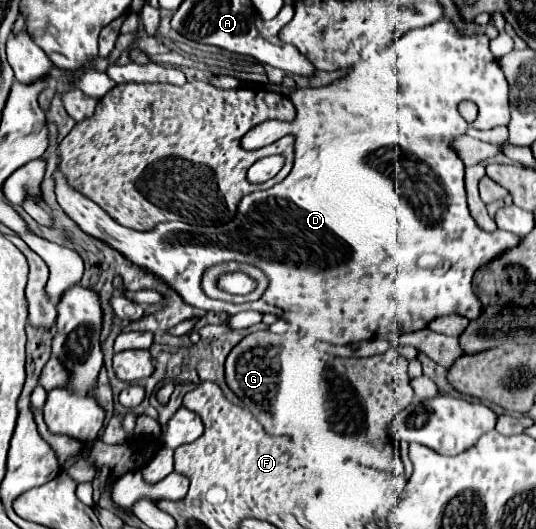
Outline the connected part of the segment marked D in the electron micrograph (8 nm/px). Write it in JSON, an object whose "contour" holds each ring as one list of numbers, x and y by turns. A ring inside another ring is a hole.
{"contour":[[442,18,442,20,438,20,438,22,434,22,434,24,426,26,426,28,418,28,418,30,406,32,396,42,392,42,388,48,384,48,376,56,376,60,358,62,356,66,350,68,350,72,344,78,340,78,340,80,336,80,336,82,332,82,328,86,298,88,298,90,294,90,290,94,290,100,296,106,296,118,293,121,267,120,262,122,262,124,254,126,252,130,248,130,244,134,244,138,240,140,240,144,242,144,244,150,258,150,262,146,268,146,268,144,276,142,282,136,291,134,295,138,294,168,286,176,286,180,282,180,280,184,272,186,270,190,252,192,252,194,244,196,242,202,240,202,236,218,232,222,228,222,228,224,222,224,222,226,192,226,192,224,184,224,184,222,162,222,162,224,158,224,150,232,130,230,130,228,124,228,124,226,112,222,112,218,108,218,108,214,104,214,104,210,100,210,100,206,96,206,88,198,82,198,82,194,72,190,64,182,64,176,56,172,54,178,56,178,56,198,58,198,58,204,78,224,78,228,84,234,104,242,106,246,118,250,124,258,128,258,138,268,158,276,186,304,190,304,194,308,212,310,212,312,226,312,228,316,234,316,234,314,250,308,248,304,234,306,234,304,228,304,228,302,222,302,222,300,212,300,206,294,202,294,202,288,200,288,200,278,202,278,202,272,206,268,210,268,214,264,220,264,220,262,236,260,236,262,248,262,248,264,258,266,270,278,270,288,262,296,262,300,266,304,276,306,280,310,288,310,288,312,300,312,300,314,314,314,316,312,316,318,320,318,320,330,316,330,318,338,322,342,330,342,330,344,354,344,354,342,370,340,370,338,374,338,378,334,388,334,388,332,398,332,398,334,414,332,414,330,420,330,420,328,428,326,434,318,444,316,444,314,462,314,466,318,476,318,480,314,482,306,480,306,476,294,472,292,472,274,478,270,480,264,500,256,504,250,510,250,520,240,516,234,510,234,510,232,504,232,504,230,486,232,486,230,478,228,478,224,474,222,474,218,470,216,468,206,466,206,464,164,458,158,458,154,452,150,452,142,458,136,466,134,466,130,470,126,478,130,488,130,488,128,494,128,494,126,506,126,508,118,510,118,510,114,508,114,508,82,506,82,506,78,504,78,496,58,488,50,488,38,486,36,466,36,466,34,458,32,446,18],[462,100,472,100,478,106,477,118,472,123,466,122,460,116,460,112,458,112,458,104],[398,190,416,190,416,192,412,192,408,198,404,198,404,196,400,196]]}

